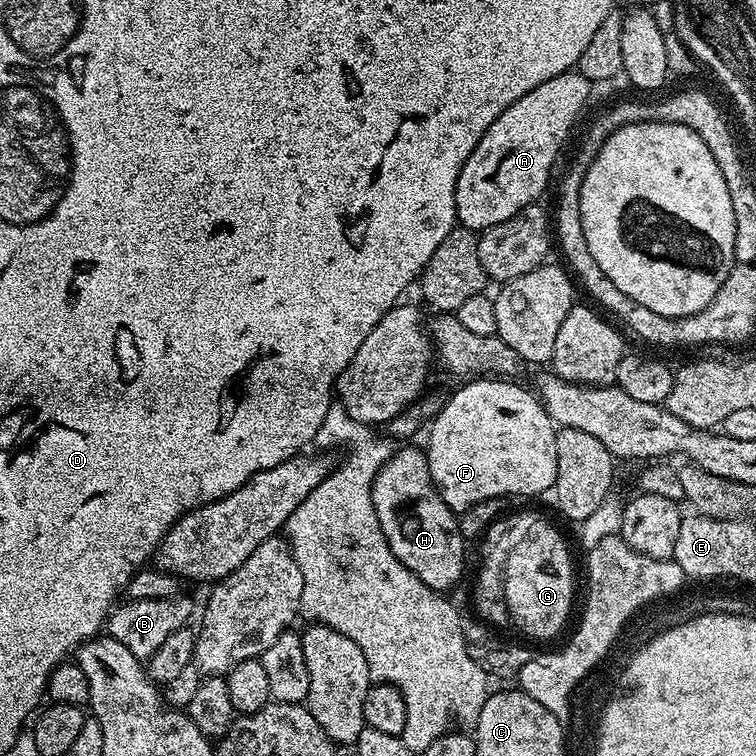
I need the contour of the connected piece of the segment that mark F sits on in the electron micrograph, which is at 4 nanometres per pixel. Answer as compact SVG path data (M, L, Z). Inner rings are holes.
M472 378L461 383L464 385L452 397L449 395L445 399L439 414L427 429L426 451L432 480L446 506L457 514L486 498L540 496L556 483L557 425L553 424L543 404L531 391L528 393L522 385L511 384L512 382L508 378Z

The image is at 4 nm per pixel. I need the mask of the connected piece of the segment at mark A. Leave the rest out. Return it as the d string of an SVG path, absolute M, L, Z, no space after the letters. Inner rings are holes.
M580 71L563 72L550 82L542 82L542 86L534 86L530 94L522 94L518 102L506 106L494 122L490 122L490 130L482 134L478 146L466 158L462 170L458 174L458 186L454 194L456 203L456 218L461 228L469 228L477 234L490 226L498 226L498 222L506 222L514 214L518 214L528 204L535 204L540 195L548 188L548 179L552 176L552 167L556 164L556 155L560 147L568 140L584 103L588 100L589 80Z

